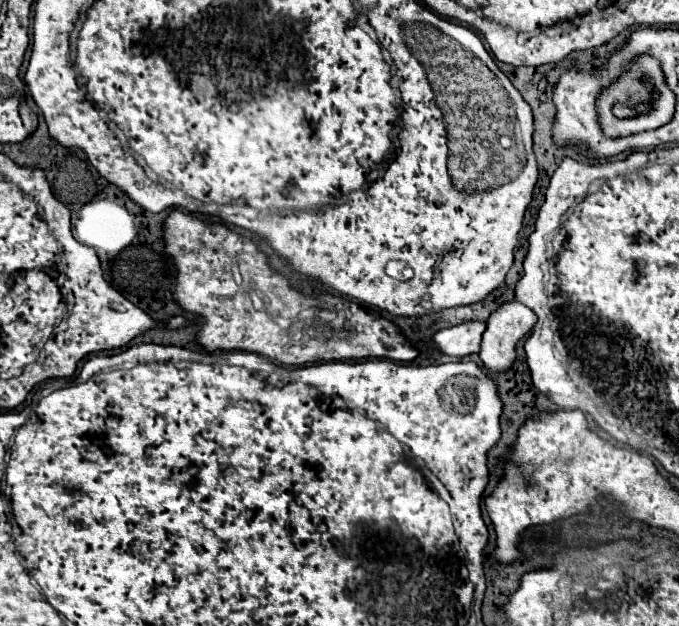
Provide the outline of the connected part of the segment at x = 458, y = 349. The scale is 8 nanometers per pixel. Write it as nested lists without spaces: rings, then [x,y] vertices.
[[[470,320],[458,326],[450,326],[434,334],[434,344],[448,356],[468,356],[480,350],[480,338],[486,330],[486,322]]]

